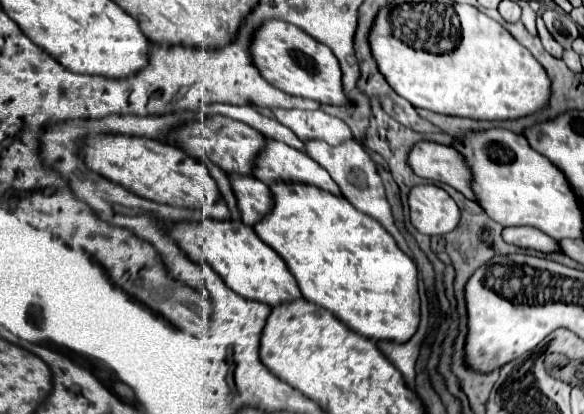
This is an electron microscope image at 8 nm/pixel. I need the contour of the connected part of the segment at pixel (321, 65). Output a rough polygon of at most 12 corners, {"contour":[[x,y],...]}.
{"contour":[[265,20],[249,56],[279,90],[345,104],[325,44]]}

